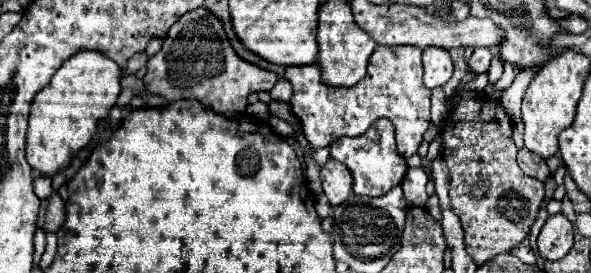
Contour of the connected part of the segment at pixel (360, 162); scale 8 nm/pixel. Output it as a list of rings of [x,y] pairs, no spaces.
[[[376,121],[364,135],[356,139],[338,139],[330,145],[332,159],[344,163],[354,177],[354,193],[368,195],[368,197],[380,197],[388,193],[394,185],[400,185],[408,165],[396,151],[394,141],[394,125],[390,121]]]

